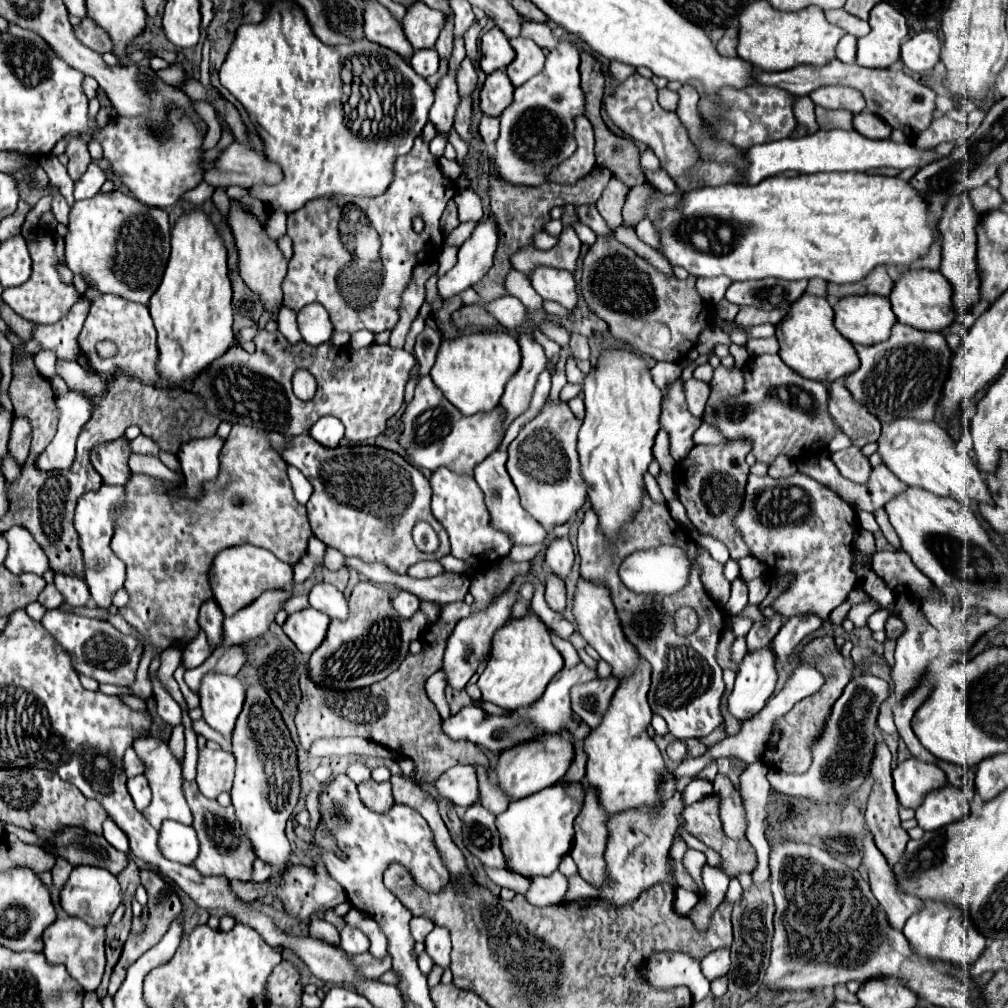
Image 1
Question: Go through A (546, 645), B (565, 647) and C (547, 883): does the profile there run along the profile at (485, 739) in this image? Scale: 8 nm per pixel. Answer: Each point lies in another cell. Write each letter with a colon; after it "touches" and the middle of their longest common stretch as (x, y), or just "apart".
A: touches (542, 693)
B: touches (572, 667)
C: apart

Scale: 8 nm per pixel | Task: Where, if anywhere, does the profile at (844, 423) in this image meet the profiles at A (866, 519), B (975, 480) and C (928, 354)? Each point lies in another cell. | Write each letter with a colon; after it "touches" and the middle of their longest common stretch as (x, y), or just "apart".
A: apart
B: touches (879, 434)
C: touches (860, 403)

